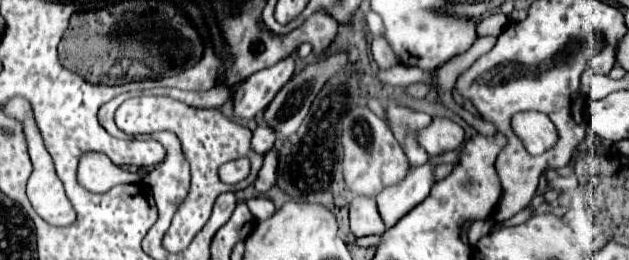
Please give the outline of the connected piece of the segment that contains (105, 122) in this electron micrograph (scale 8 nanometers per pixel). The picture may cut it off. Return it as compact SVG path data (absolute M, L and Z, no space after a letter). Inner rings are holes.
M128 92L128 94L120 94L120 96L116 96L114 100L110 100L108 104L104 104L102 108L100 108L100 112L98 112L98 120L100 120L100 124L112 134L112 136L116 136L116 138L120 138L120 130L118 130L118 126L114 124L114 110L124 102L124 100L128 100L132 96L132 92Z

